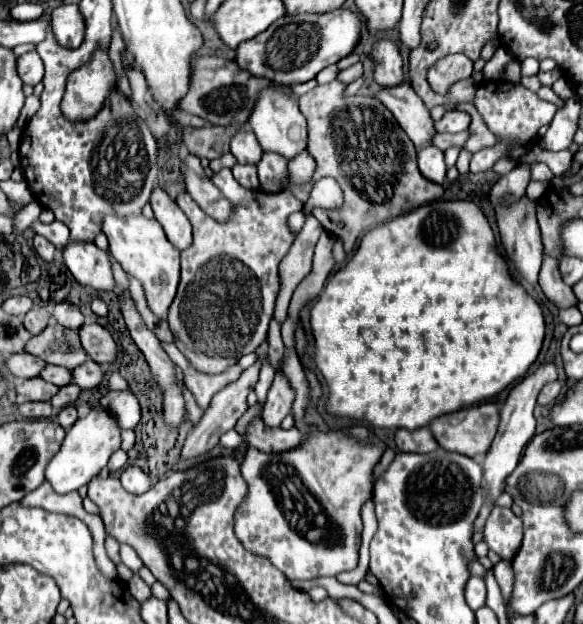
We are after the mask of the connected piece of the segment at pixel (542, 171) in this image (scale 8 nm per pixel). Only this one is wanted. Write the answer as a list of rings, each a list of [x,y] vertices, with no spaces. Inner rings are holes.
[[[535,162],[535,164],[531,164],[531,180],[549,182],[551,178],[553,178],[553,172],[549,170],[547,164],[543,164],[543,162]]]

